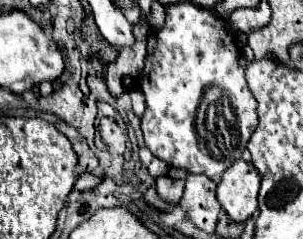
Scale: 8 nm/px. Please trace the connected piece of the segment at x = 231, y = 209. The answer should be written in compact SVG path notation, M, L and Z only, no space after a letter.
M238 159L222 175L222 181L216 187L216 199L228 217L236 223L244 223L258 209L258 189L260 175L252 163Z

